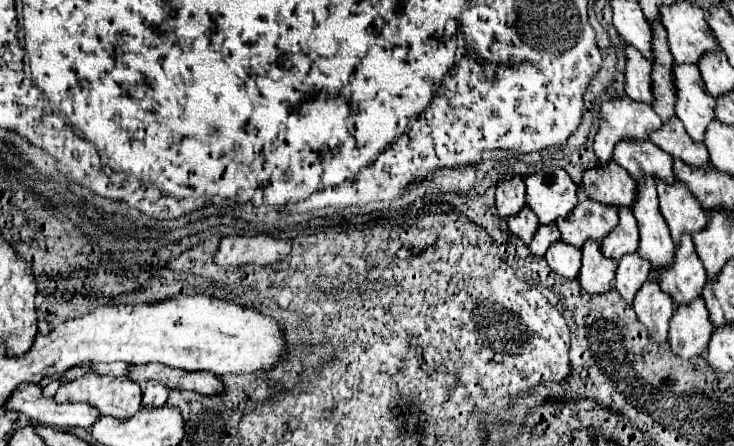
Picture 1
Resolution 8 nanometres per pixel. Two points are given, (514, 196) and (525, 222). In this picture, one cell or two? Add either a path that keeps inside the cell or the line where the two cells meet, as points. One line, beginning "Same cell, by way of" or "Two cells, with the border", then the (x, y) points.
Two cells, with the border (507, 222), (509, 222), (509, 220), (513, 219), (515, 216), (518, 216), (523, 211), (523, 208), (527, 206)

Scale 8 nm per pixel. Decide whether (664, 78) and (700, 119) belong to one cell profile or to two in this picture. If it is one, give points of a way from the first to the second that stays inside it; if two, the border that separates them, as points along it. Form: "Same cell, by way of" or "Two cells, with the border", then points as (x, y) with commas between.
Two cells, with the border (675, 64), (674, 77), (677, 79), (676, 84), (678, 96), (676, 108), (677, 116)

